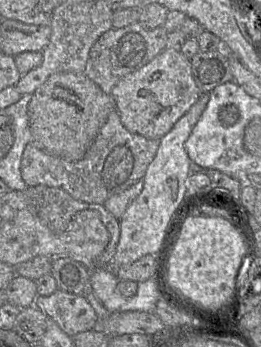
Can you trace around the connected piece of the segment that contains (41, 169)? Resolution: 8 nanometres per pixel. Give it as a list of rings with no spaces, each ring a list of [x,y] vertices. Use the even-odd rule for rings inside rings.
[[[113,110],[82,159],[67,161],[48,154],[33,142],[27,144],[21,161],[21,175],[28,187],[47,186],[60,188],[73,198],[89,204],[104,204],[111,196],[128,189],[143,179],[154,159],[160,139],[149,139],[130,132]]]

